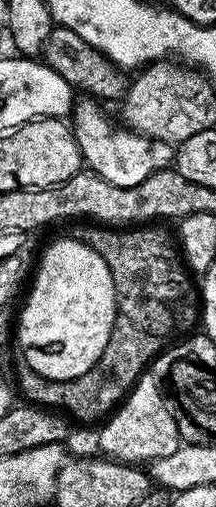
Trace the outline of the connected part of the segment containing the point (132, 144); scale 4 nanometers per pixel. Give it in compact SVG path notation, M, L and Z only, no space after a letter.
M79 99L72 109L72 127L76 142L82 151L85 167L89 171L95 172L112 186L131 188L132 186L140 186L140 182L144 182L144 178L173 165L175 145L142 136L125 126L119 126L117 123L114 125L102 113L103 105L97 99L82 99Z

